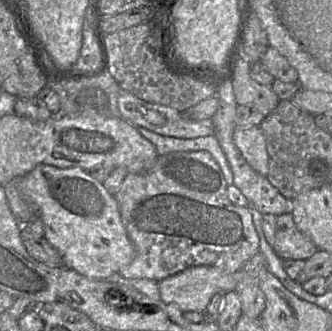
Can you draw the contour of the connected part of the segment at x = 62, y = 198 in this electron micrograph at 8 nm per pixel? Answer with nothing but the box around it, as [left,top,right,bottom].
[18,164,135,280]

